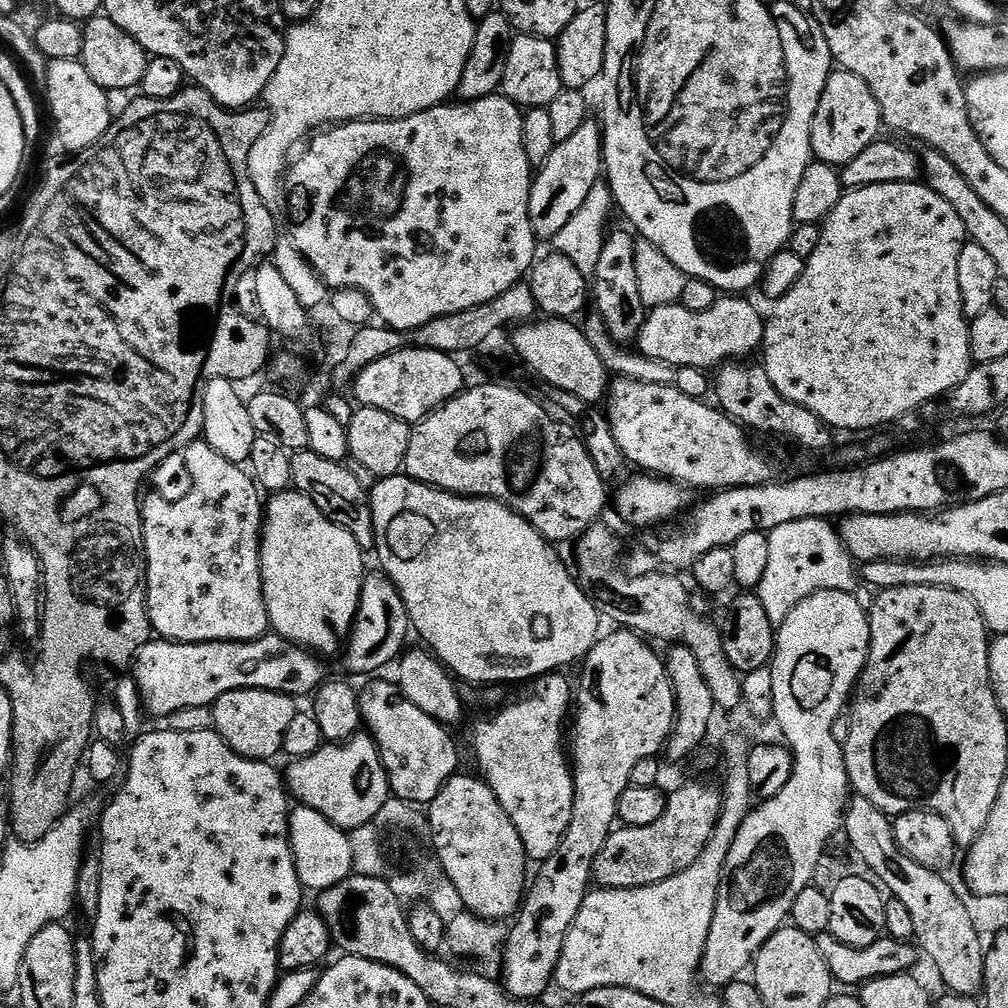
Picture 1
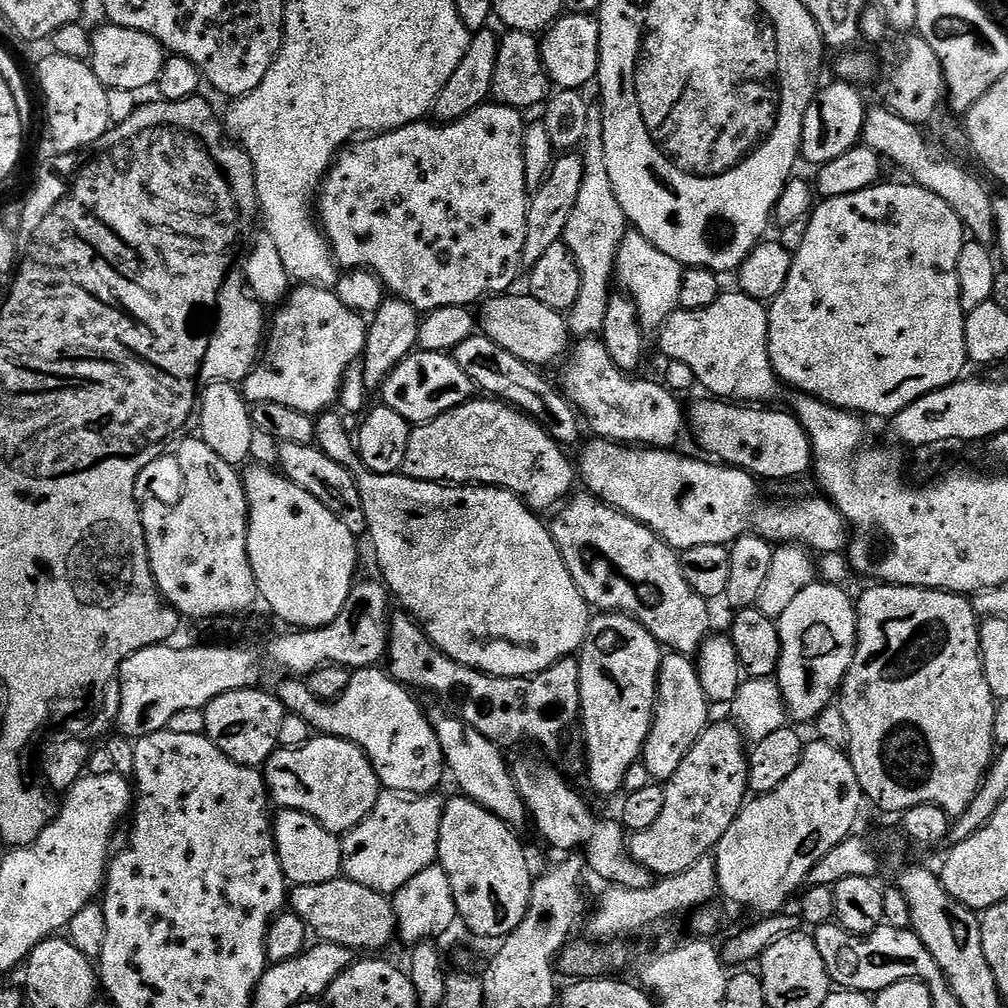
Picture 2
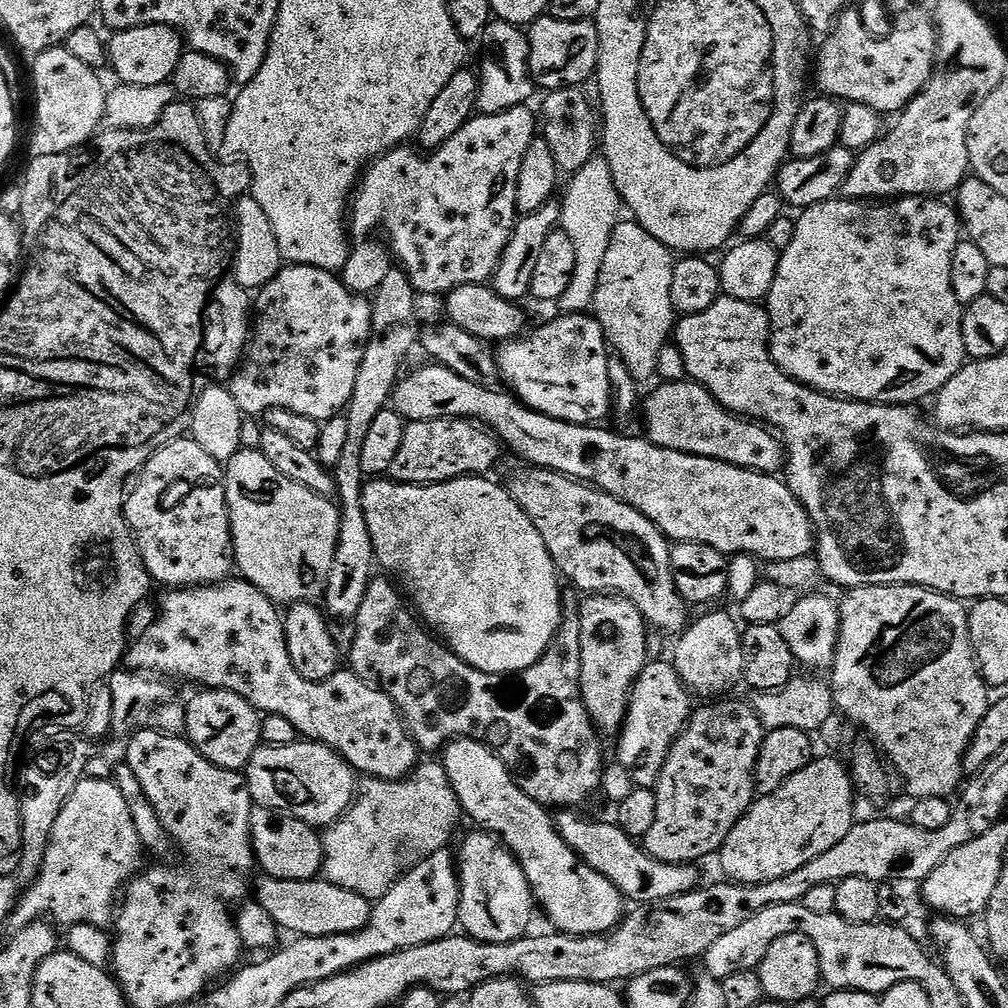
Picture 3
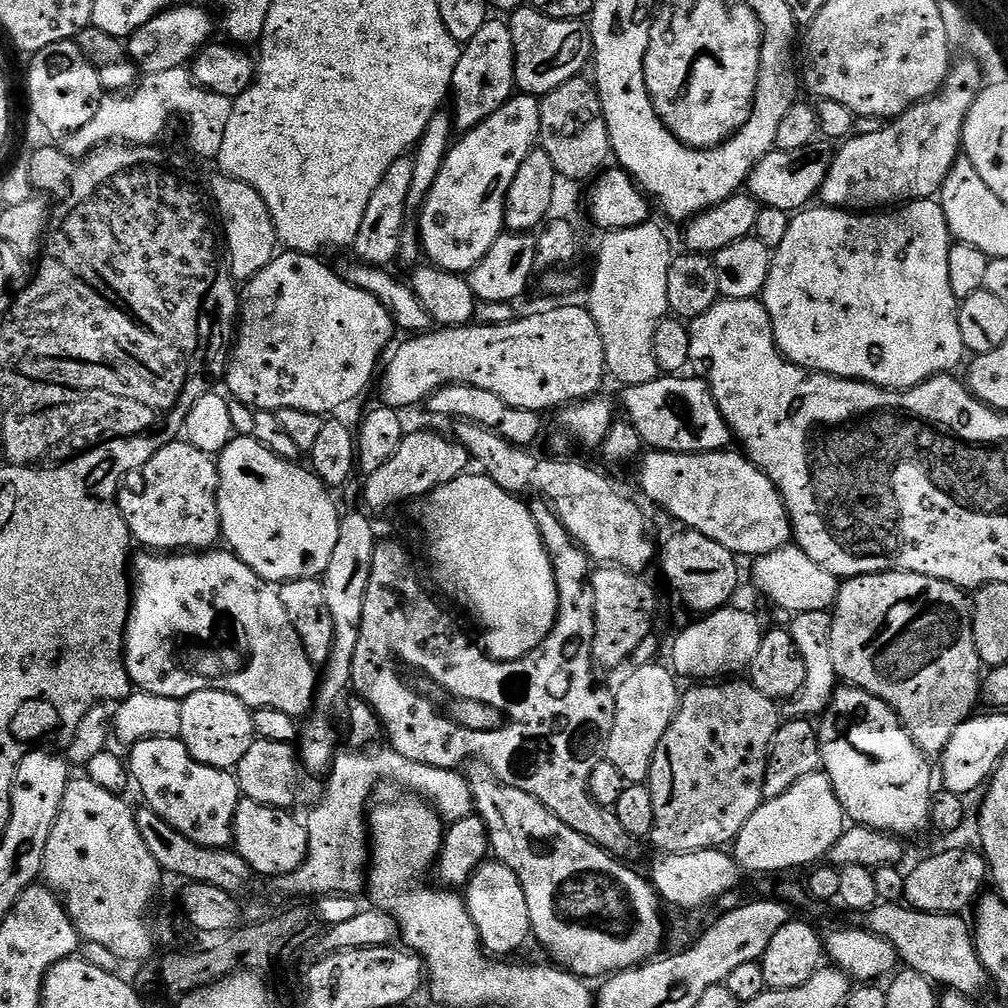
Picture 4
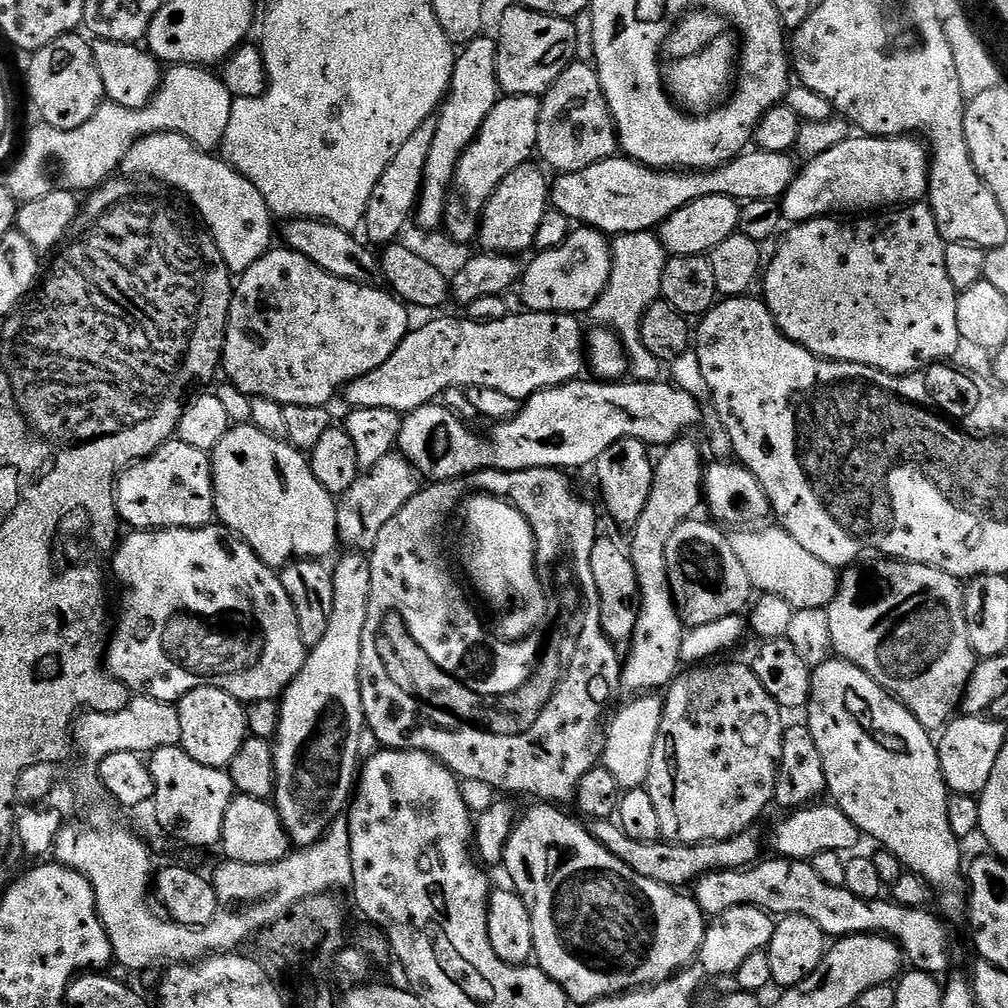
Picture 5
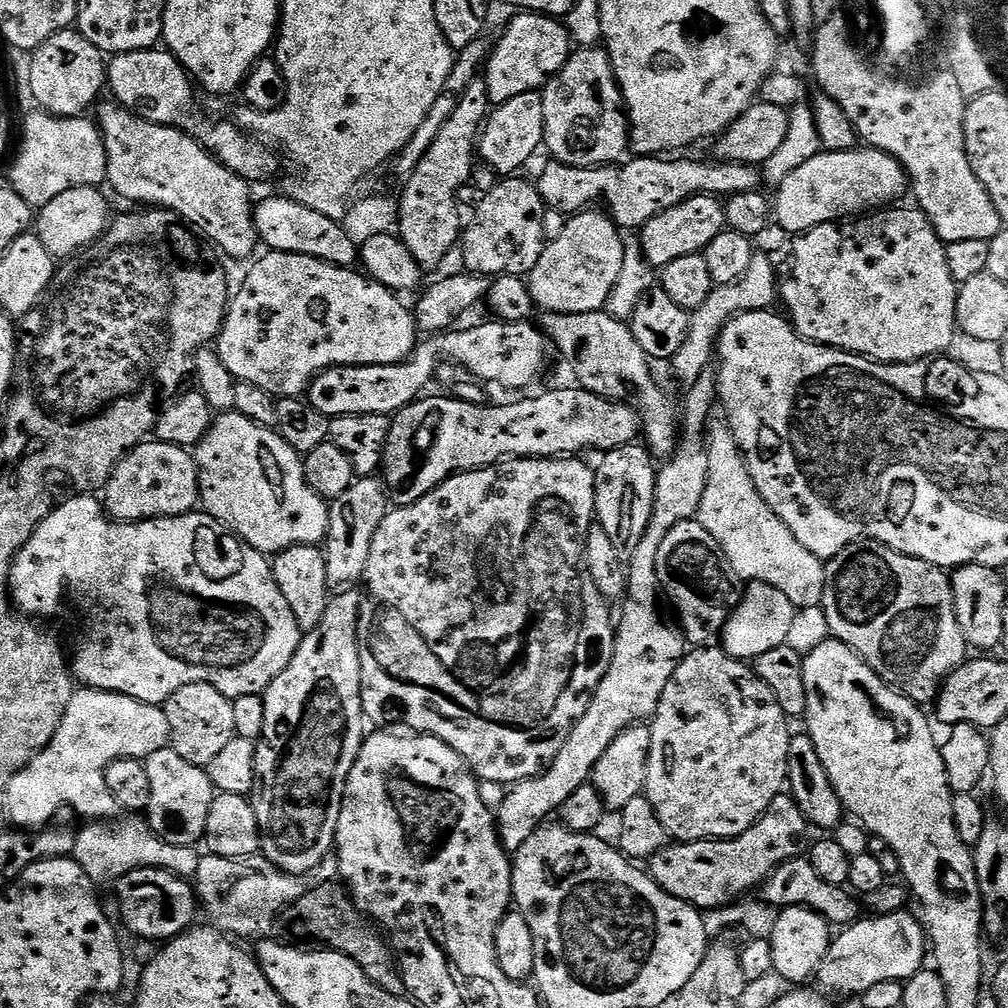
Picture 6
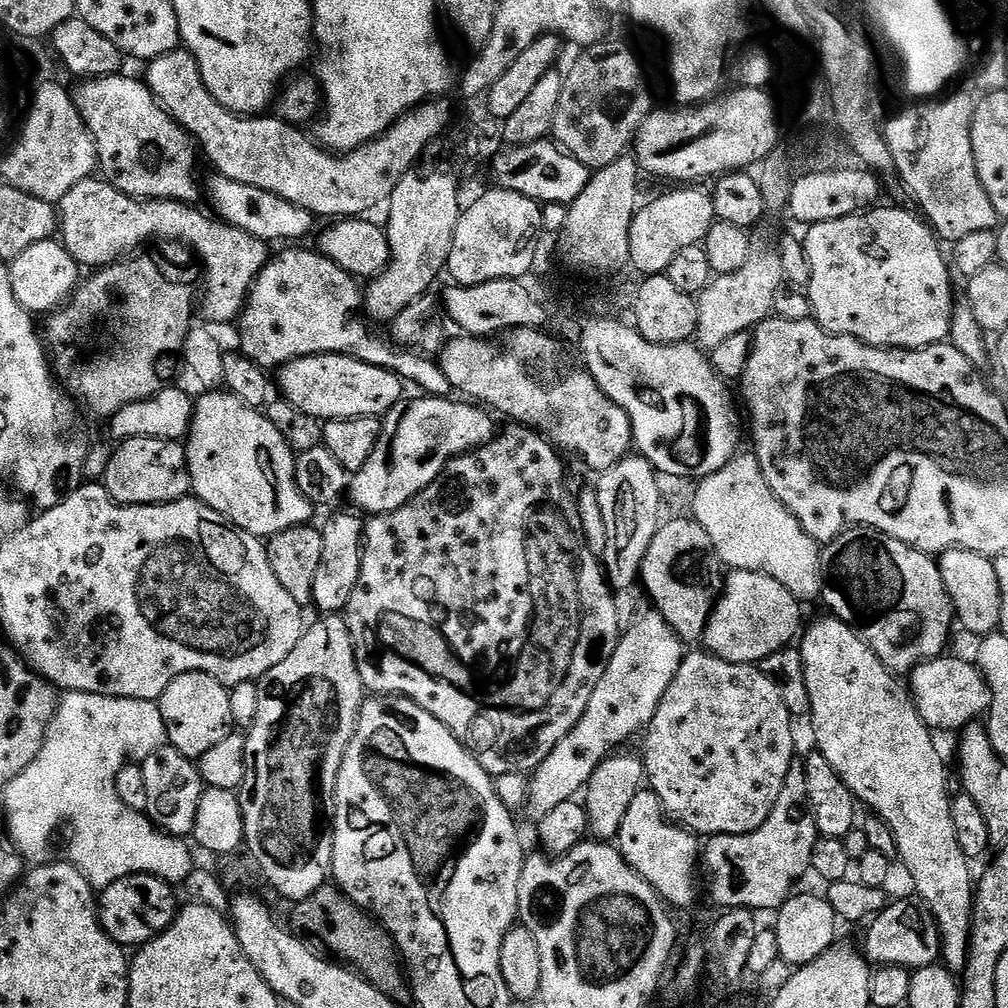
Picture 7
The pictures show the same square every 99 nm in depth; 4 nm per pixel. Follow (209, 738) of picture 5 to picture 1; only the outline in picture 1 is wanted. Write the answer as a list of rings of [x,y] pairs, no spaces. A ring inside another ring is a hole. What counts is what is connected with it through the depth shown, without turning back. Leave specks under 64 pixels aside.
[[[230,690],[211,705],[212,728],[240,756],[251,760],[271,761],[271,756],[280,756],[290,722],[298,711],[297,701],[281,692],[254,690]]]

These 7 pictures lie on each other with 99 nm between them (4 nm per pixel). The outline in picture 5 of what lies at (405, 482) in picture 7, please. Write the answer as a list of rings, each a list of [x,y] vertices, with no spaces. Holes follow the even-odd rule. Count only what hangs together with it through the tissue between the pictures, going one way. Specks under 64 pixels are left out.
[[[595,378],[571,380],[569,384],[559,384],[556,388],[547,388],[535,392],[533,396],[523,401],[520,413],[514,418],[497,423],[492,437],[476,437],[473,429],[464,421],[459,420],[450,410],[446,410],[439,402],[424,404],[415,408],[403,417],[404,425],[400,431],[398,445],[399,455],[409,460],[413,468],[428,482],[456,482],[465,476],[490,468],[499,472],[517,472],[531,468],[559,468],[573,470],[595,465],[610,446],[623,440],[640,440],[649,446],[667,446],[687,437],[691,428],[700,428],[702,424],[702,406],[690,394],[668,382],[601,382]]]

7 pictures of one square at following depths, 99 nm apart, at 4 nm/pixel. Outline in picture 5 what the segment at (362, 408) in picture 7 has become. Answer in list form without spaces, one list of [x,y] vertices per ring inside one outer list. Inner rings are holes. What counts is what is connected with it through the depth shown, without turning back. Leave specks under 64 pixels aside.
[[[521,311],[521,316],[504,316],[501,320],[488,320],[485,324],[479,324],[476,320],[451,320],[448,316],[440,316],[437,320],[432,320],[429,324],[424,324],[421,328],[413,327],[408,333],[398,350],[394,350],[394,354],[390,354],[390,358],[386,358],[386,362],[382,362],[382,366],[378,366],[378,370],[370,370],[370,374],[366,374],[362,378],[358,378],[354,382],[350,382],[348,387],[342,393],[342,400],[348,403],[349,409],[353,408],[385,408],[386,410],[394,410],[401,414],[412,412],[415,408],[421,408],[424,404],[430,404],[439,401],[440,394],[451,388],[462,388],[471,390],[473,388],[485,388],[486,390],[502,390],[502,394],[510,394],[510,398],[521,402],[533,396],[535,392],[541,392],[547,388],[556,388],[559,384],[569,384],[571,380],[581,379],[582,373],[586,368],[586,332],[580,329],[580,324],[575,315],[568,315],[560,312],[532,312]]]

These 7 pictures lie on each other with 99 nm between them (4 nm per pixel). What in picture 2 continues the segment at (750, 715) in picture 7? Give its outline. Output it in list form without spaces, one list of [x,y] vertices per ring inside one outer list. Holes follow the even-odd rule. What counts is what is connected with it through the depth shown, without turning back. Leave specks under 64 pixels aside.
[[[709,723],[686,758],[682,758],[682,766],[663,785],[666,802],[658,822],[650,830],[631,833],[627,841],[628,853],[646,866],[653,877],[682,874],[694,862],[705,859],[726,830],[734,826],[736,816],[749,799],[746,741],[735,723],[727,723]]]

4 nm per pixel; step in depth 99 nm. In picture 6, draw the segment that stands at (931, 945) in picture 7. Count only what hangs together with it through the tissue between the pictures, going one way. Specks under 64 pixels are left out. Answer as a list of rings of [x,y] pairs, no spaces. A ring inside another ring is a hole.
[[[905,910],[881,916],[868,914],[857,919],[855,924],[837,931],[826,958],[822,958],[816,972],[815,983],[833,997],[858,998],[877,982],[907,982],[914,974],[921,972],[925,967],[930,945],[926,939],[925,925],[917,917],[916,921],[910,913],[911,911]]]

